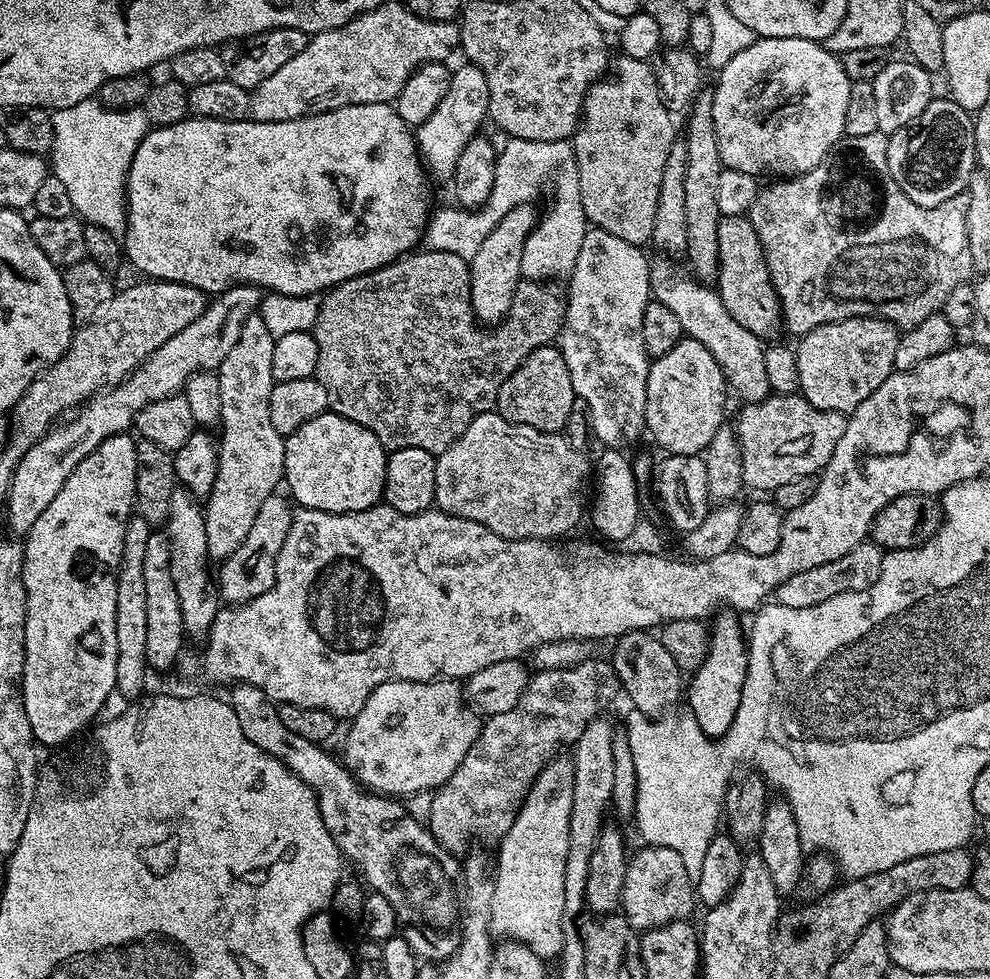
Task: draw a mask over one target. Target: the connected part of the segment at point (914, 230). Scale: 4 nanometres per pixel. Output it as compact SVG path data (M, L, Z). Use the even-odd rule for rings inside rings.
M879 131L874 134L866 134L862 138L844 136L838 147L831 154L825 156L818 166L814 166L808 172L802 172L799 176L791 178L780 178L769 188L761 187L756 193L754 202L747 212L748 220L754 226L754 230L760 239L760 245L764 247L764 257L768 263L768 269L772 275L772 285L776 288L776 294L780 298L782 309L782 324L785 329L793 332L796 338L805 336L810 330L814 330L823 324L830 322L842 322L846 318L855 316L879 316L882 320L889 320L895 324L897 329L907 330L916 328L930 314L941 311L950 298L950 290L965 283L968 275L973 275L972 259L968 257L968 239L966 238L966 206L968 205L967 195L961 194L954 198L946 198L933 208L918 206L906 198L906 194L894 182L888 165L888 136Z

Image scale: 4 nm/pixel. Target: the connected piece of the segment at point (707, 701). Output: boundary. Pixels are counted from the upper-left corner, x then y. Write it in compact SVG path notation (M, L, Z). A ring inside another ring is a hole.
M720 610L715 613L708 633L708 653L696 671L691 673L686 684L687 707L692 717L702 726L707 736L724 736L738 714L738 702L742 702L742 686L746 686L748 669L748 645L746 632L740 629L741 617L732 610ZM737 616L737 617L736 617ZM716 620L716 621L715 621Z

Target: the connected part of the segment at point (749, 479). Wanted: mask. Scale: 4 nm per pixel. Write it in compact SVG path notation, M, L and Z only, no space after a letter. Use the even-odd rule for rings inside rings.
M771 394L760 403L745 403L740 417L734 423L736 441L742 454L742 474L745 485L749 489L757 488L757 493L772 494L782 482L790 482L793 478L816 476L823 473L824 467L830 462L830 454L834 454L834 446L842 439L846 431L848 416L843 412L827 412L810 406L799 394L781 396Z

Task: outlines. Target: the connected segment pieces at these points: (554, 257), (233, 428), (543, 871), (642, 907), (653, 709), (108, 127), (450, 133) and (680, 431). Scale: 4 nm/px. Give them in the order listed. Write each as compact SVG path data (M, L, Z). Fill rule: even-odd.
M508 138L503 141L502 147L496 153L496 173L494 174L494 186L490 190L490 198L480 208L462 208L451 206L452 208L440 208L431 213L428 218L428 227L424 230L422 244L425 249L434 252L445 252L446 254L458 254L458 258L472 261L474 254L478 254L478 246L486 242L486 234L510 214L523 204L532 204L535 196L539 194L540 187L555 174L556 168L560 168L560 173L556 176L556 185L552 188L552 205L548 208L548 213L541 215L532 233L524 239L522 246L522 266L521 273L526 274L527 279L541 282L551 281L551 276L567 277L571 273L574 262L578 262L578 250L582 250L582 238L586 238L590 227L586 214L582 210L582 194L578 190L578 174L576 173L576 162L572 159L572 146L568 140L555 140L554 142L534 142L526 138Z
M254 314L246 318L242 334L238 334L238 343L226 358L222 358L216 372L222 393L221 432L218 432L220 461L214 490L202 504L208 554L216 562L223 562L242 546L246 534L250 534L250 526L254 526L262 502L274 495L284 479L285 437L280 436L270 422L270 390L276 383L273 369L275 345L276 337L266 330L266 322L262 322L259 314Z
M553 758L536 775L535 782L524 795L510 830L500 837L500 857L495 857L496 881L494 900L490 902L490 928L497 937L528 944L534 954L545 958L559 957L562 938L562 910L566 902L566 854L570 850L570 810L574 806L574 766L571 759Z
M640 846L637 852L631 853L626 870L626 882L622 886L620 908L637 930L657 928L675 920L688 920L691 912L698 908L698 896L692 893L690 870L682 862L682 854L678 850L670 850L670 846Z
M651 631L628 632L624 636L615 637L611 645L610 663L620 680L623 695L632 699L631 707L644 715L657 717L667 713L668 708L682 696L682 673L678 662L674 662L674 654L662 646L659 635ZM616 644L616 645L615 645Z
M99 99L83 100L78 102L78 106L66 106L58 108L52 112L52 125L54 126L54 146L50 153L50 172L58 178L58 182L66 185L66 191L70 193L70 202L72 203L72 211L84 224L93 224L94 226L102 226L102 230L110 230L117 234L123 234L128 231L128 171L130 170L130 162L134 158L134 154L138 150L138 146L142 142L142 138L150 130L150 123L147 115L144 113L143 107L127 108L126 110L114 110L101 104Z
M464 62L461 65L460 69L452 72L446 98L438 102L434 114L430 114L430 118L419 124L414 132L416 151L420 153L427 175L433 181L451 181L458 166L458 154L462 154L466 142L470 142L481 131L480 123L488 120L490 86L486 86L486 74L482 74L482 70L473 64Z
M689 338L680 340L678 346L674 346L674 350L666 350L666 354L655 357L649 363L644 419L647 435L652 435L657 446L665 448L665 453L674 456L700 456L710 438L714 438L714 434L718 434L718 430L725 427L724 392L726 393L725 378L710 350L706 350L702 342Z

